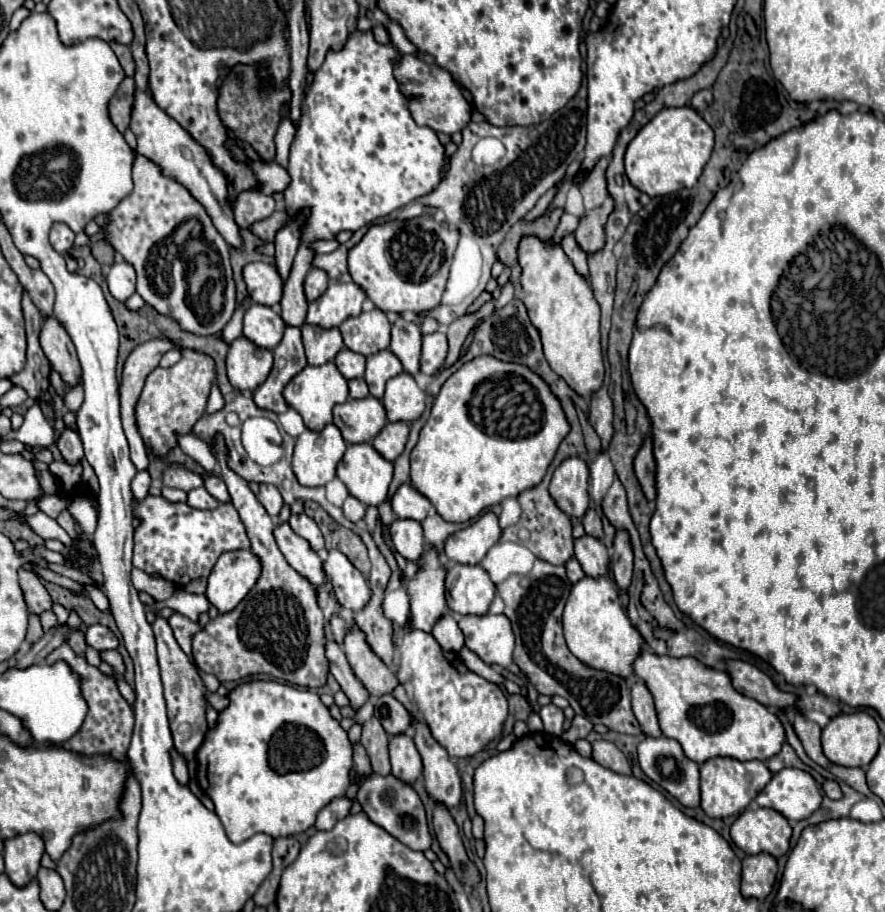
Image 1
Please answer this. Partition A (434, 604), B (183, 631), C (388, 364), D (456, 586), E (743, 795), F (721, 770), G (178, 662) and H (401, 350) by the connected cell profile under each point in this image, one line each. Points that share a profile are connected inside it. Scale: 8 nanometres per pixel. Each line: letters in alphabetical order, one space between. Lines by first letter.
A
B
C
D
E F
G
H

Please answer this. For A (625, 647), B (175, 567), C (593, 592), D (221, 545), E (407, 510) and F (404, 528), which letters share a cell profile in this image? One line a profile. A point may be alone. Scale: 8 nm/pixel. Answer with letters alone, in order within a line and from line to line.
A C
B D
E
F

